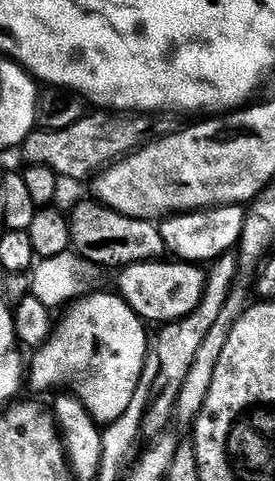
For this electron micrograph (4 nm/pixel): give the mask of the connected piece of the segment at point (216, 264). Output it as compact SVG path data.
M226 254L212 261L205 278L205 293L201 299L201 305L190 316L185 316L158 331L161 333L155 336L155 356L161 359L161 385L156 397L163 400L163 394L167 394L167 390L171 386L175 390L179 390L179 386L183 386L184 380L195 362L196 352L202 346L207 332L211 330L211 326L219 324L222 319L220 308L227 302L228 296L231 295L238 283L237 272L239 273L239 265L236 255Z

